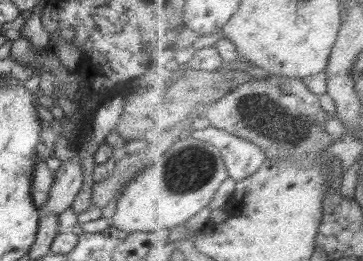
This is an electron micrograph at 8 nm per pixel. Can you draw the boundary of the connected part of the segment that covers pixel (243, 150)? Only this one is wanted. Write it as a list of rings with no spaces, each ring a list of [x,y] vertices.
[[[213,125],[191,133],[197,139],[223,150],[230,168],[230,177],[238,183],[256,175],[269,158],[260,145]]]

